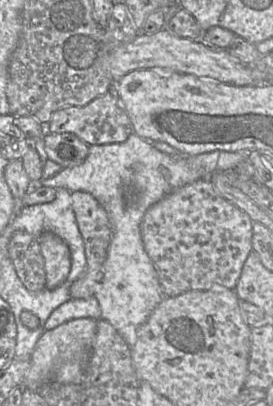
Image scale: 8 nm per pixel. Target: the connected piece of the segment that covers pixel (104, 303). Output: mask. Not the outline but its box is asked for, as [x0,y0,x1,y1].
[33,133,219,346]

